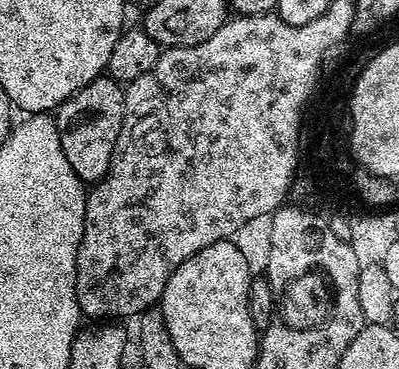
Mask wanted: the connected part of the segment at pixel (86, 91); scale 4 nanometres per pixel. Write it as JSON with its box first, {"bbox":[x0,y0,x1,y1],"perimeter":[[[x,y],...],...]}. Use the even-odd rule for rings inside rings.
{"bbox":[55,75,124,183],"perimeter":[[[109,75],[89,82],[57,108],[55,121],[64,156],[82,182],[97,183],[108,174],[124,116],[124,88]]]}

